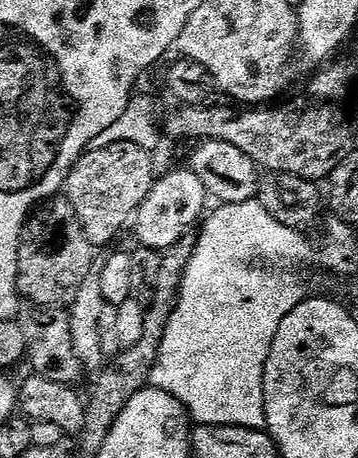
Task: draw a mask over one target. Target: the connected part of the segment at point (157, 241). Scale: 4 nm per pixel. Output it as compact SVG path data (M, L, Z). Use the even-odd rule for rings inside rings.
M187 167L176 169L165 177L164 174L157 176L152 182L152 190L136 208L134 218L136 237L143 248L157 251L170 248L186 235L186 231L191 230L188 228L192 224L195 226L205 216L204 204L208 201L208 189L204 186L204 181L205 178L201 174L193 173Z

